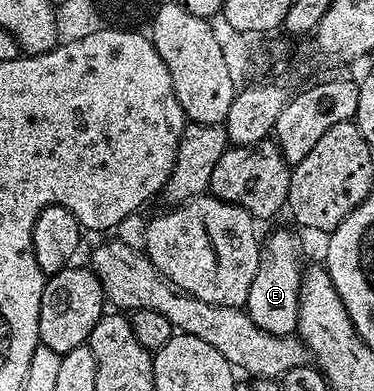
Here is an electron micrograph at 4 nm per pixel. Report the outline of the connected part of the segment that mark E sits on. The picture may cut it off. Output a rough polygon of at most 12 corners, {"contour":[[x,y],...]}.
{"contour":[[298,231],[264,239],[243,307],[263,332],[297,334]]}

